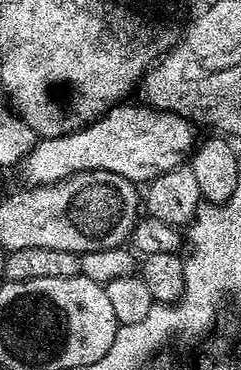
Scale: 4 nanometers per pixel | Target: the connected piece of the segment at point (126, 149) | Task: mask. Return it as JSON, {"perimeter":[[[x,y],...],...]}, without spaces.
{"perimeter":[[[124,102],[115,105],[93,123],[64,136],[48,136],[40,139],[35,148],[23,159],[21,171],[28,185],[55,184],[78,172],[107,170],[109,174],[119,174],[136,182],[150,182],[154,176],[165,174],[180,167],[190,157],[197,144],[196,125],[172,112],[162,112],[159,108],[144,106],[142,103]]]}

